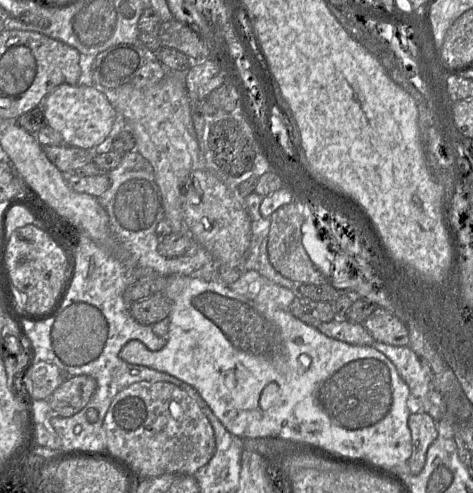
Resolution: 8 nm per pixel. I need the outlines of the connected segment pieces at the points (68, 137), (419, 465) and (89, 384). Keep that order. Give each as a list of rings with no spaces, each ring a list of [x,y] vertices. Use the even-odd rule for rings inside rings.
[[[62,84],[55,88],[43,99],[42,111],[44,113],[47,126],[62,136],[64,145],[93,151],[93,159],[95,156],[94,148],[108,137],[118,114],[116,108],[104,92],[94,86],[78,84]]]
[[[412,413],[408,417],[411,432],[412,454],[407,463],[411,475],[417,475],[423,469],[429,446],[438,437],[438,424],[427,413]]]
[[[89,375],[73,376],[59,385],[47,398],[54,416],[71,417],[81,411],[97,389],[97,381]]]

